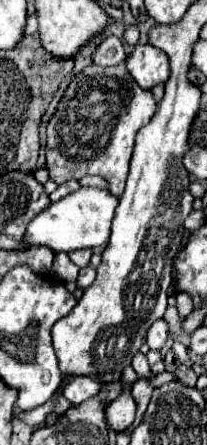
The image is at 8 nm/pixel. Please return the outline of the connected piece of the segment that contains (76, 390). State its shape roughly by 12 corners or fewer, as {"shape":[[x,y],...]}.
{"shape":[[86,376],[70,378],[64,398],[72,406],[94,398],[100,384]]}

